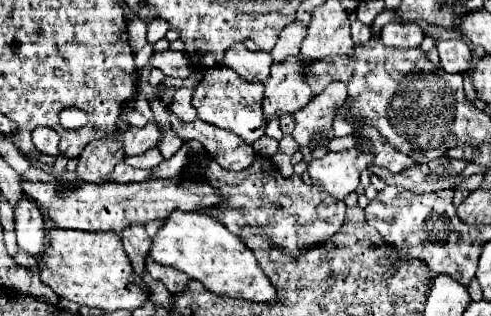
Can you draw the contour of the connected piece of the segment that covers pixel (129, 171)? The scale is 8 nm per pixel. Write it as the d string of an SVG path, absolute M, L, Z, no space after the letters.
M125 162L117 164L113 168L113 172L109 172L107 182L119 182L119 184L133 184L133 182L145 182L151 178L149 170L135 170L131 166L127 166Z

